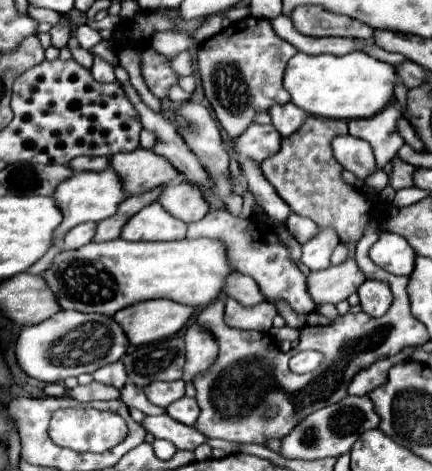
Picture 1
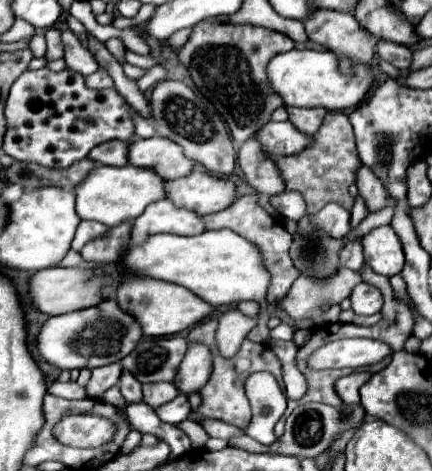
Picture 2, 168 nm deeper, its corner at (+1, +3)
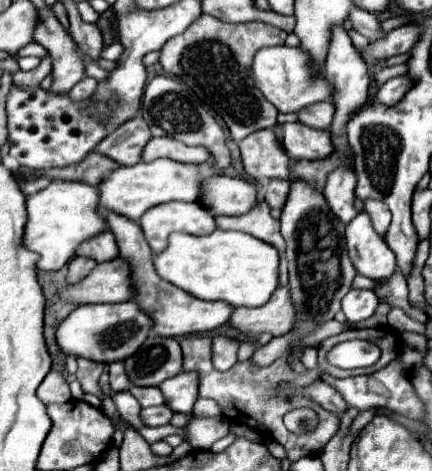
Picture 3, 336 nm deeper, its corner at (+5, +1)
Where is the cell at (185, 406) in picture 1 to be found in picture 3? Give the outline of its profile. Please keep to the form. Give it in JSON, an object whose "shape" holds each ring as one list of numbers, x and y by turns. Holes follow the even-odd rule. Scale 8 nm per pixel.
{"shape":[[158,405,158,407,142,409,140,415,148,427,156,427,156,425,168,425,174,413,172,413,172,409,168,409,168,405]]}

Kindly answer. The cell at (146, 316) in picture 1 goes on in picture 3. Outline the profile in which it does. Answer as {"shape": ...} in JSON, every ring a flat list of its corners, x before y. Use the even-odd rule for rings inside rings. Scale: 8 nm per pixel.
{"shape":[[108,213,106,223,118,241,118,257,122,257,122,261,130,261,130,277,134,277,134,289,138,289,138,297,134,297,132,301,152,319,152,333,158,333,162,337,204,333,204,331,212,331,212,329,224,325,230,319,232,307,226,305,224,301,196,299,194,295,190,295,190,293,178,289,176,285,158,277,158,273,152,267,152,249,146,243,138,223,130,221,126,217,120,217,116,213]]}

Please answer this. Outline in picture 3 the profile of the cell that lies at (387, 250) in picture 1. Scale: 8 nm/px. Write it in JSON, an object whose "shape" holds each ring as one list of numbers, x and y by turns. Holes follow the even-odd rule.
{"shape":[[358,213,348,223,346,241,350,259,360,275,370,279,386,279,398,269,394,253,386,245,384,237,374,233,366,213]]}

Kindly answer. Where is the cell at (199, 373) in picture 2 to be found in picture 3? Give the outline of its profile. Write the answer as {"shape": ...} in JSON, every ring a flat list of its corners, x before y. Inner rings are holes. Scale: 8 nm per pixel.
{"shape":[[178,373,178,377,164,381,160,389,174,413,192,413,192,405,198,399,198,373]]}

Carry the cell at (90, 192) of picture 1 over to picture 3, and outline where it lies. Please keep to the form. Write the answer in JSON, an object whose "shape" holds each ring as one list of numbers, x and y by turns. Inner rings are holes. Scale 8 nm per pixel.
{"shape":[[156,159,152,163,138,163,132,167,116,167,98,185,98,213,118,213,138,221,142,213,154,205,168,201,196,201,200,191,198,165,184,165,170,159]]}

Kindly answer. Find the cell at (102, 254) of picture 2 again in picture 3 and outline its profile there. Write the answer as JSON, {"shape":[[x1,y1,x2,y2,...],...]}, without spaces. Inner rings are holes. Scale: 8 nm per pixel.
{"shape":[[74,257,74,259,68,263,68,279,70,279,70,281,82,279,84,275,88,275,88,273,92,271,94,265,96,265,94,259,88,259,88,257]]}

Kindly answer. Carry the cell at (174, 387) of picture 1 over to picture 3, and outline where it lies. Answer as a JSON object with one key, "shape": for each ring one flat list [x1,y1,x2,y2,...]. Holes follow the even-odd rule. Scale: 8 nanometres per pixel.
{"shape":[[130,387,128,389,142,407,152,407,152,405,164,405,166,399,162,397,160,387,146,387,146,389,138,389,138,387]]}

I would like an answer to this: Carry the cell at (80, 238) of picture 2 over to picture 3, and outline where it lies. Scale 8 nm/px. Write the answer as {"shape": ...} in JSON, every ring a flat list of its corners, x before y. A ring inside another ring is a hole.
{"shape":[[106,229,106,231,100,233,98,237,92,237,90,241,84,241,84,245,80,245,80,247,76,249,76,255,94,257,98,263,116,259,116,257,118,257,118,247,116,247,116,239,114,239,112,231]]}

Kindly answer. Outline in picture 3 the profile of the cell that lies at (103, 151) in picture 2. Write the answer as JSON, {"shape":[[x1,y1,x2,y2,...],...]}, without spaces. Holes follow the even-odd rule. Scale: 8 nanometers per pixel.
{"shape":[[134,117,134,121,126,121,114,133,104,137,96,151,116,161,118,165,136,165,140,163,140,153,150,139,150,129,142,117]]}

